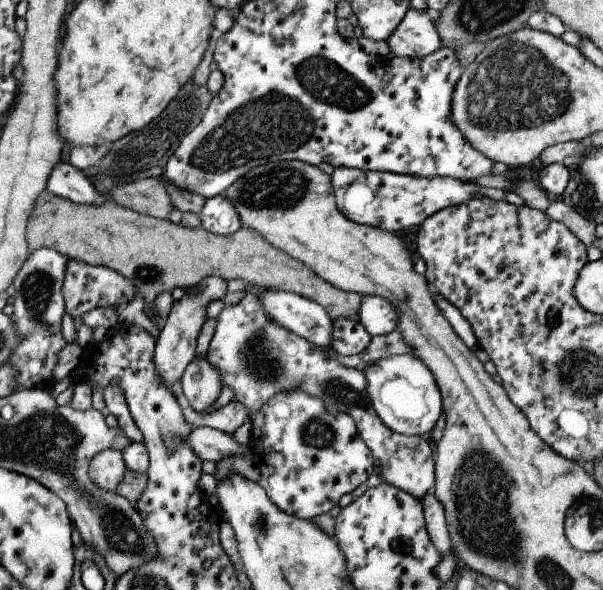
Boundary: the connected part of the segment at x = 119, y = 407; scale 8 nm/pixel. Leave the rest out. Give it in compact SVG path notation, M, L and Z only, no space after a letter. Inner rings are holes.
M107 385L103 388L103 397L106 410L116 417L117 427L123 431L123 435L131 442L143 443L140 430L130 417L122 390L117 385Z

